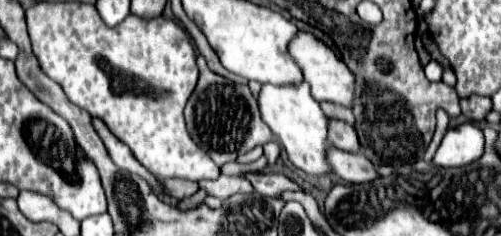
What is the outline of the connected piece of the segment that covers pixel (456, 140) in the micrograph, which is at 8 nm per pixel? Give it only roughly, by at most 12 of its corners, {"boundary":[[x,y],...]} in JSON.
{"boundary":[[478,125],[446,131],[436,155],[438,167],[462,167],[484,153]]}

